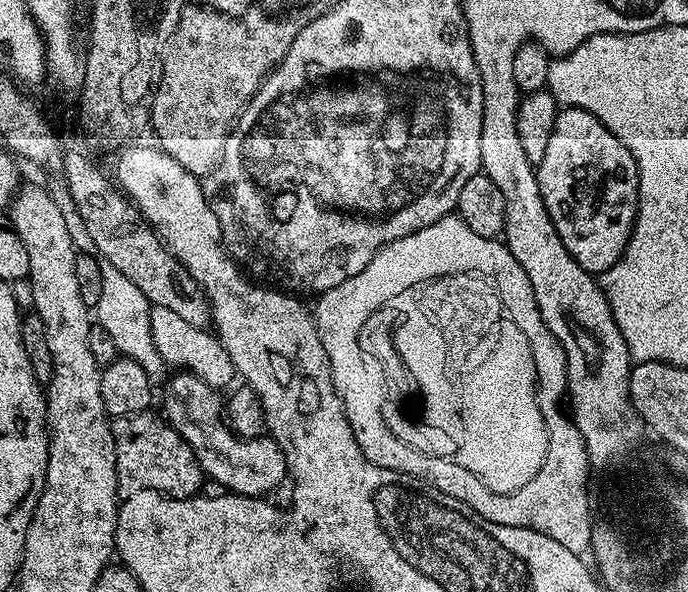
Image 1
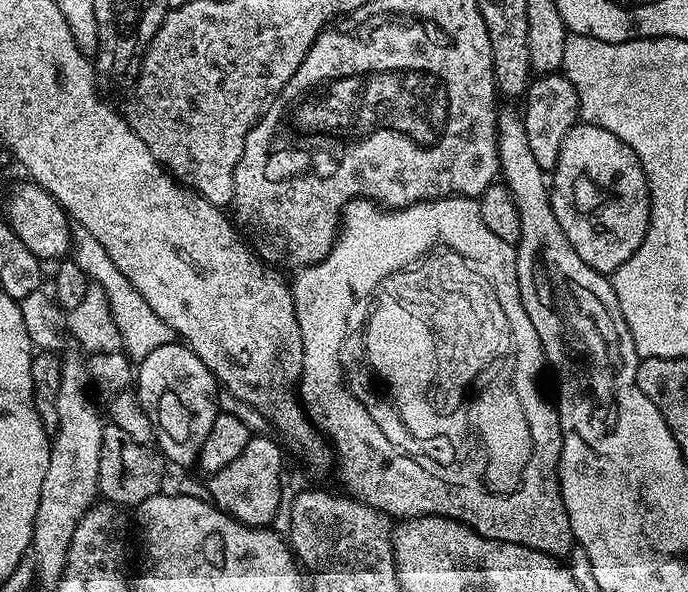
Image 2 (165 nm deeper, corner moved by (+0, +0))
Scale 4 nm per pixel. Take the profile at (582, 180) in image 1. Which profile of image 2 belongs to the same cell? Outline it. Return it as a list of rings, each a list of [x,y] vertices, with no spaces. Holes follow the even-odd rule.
[[[577,122],[568,131],[556,168],[550,173],[550,195],[562,234],[566,234],[578,258],[595,272],[616,272],[635,254],[648,232],[652,203],[644,171],[634,150],[610,130]]]

